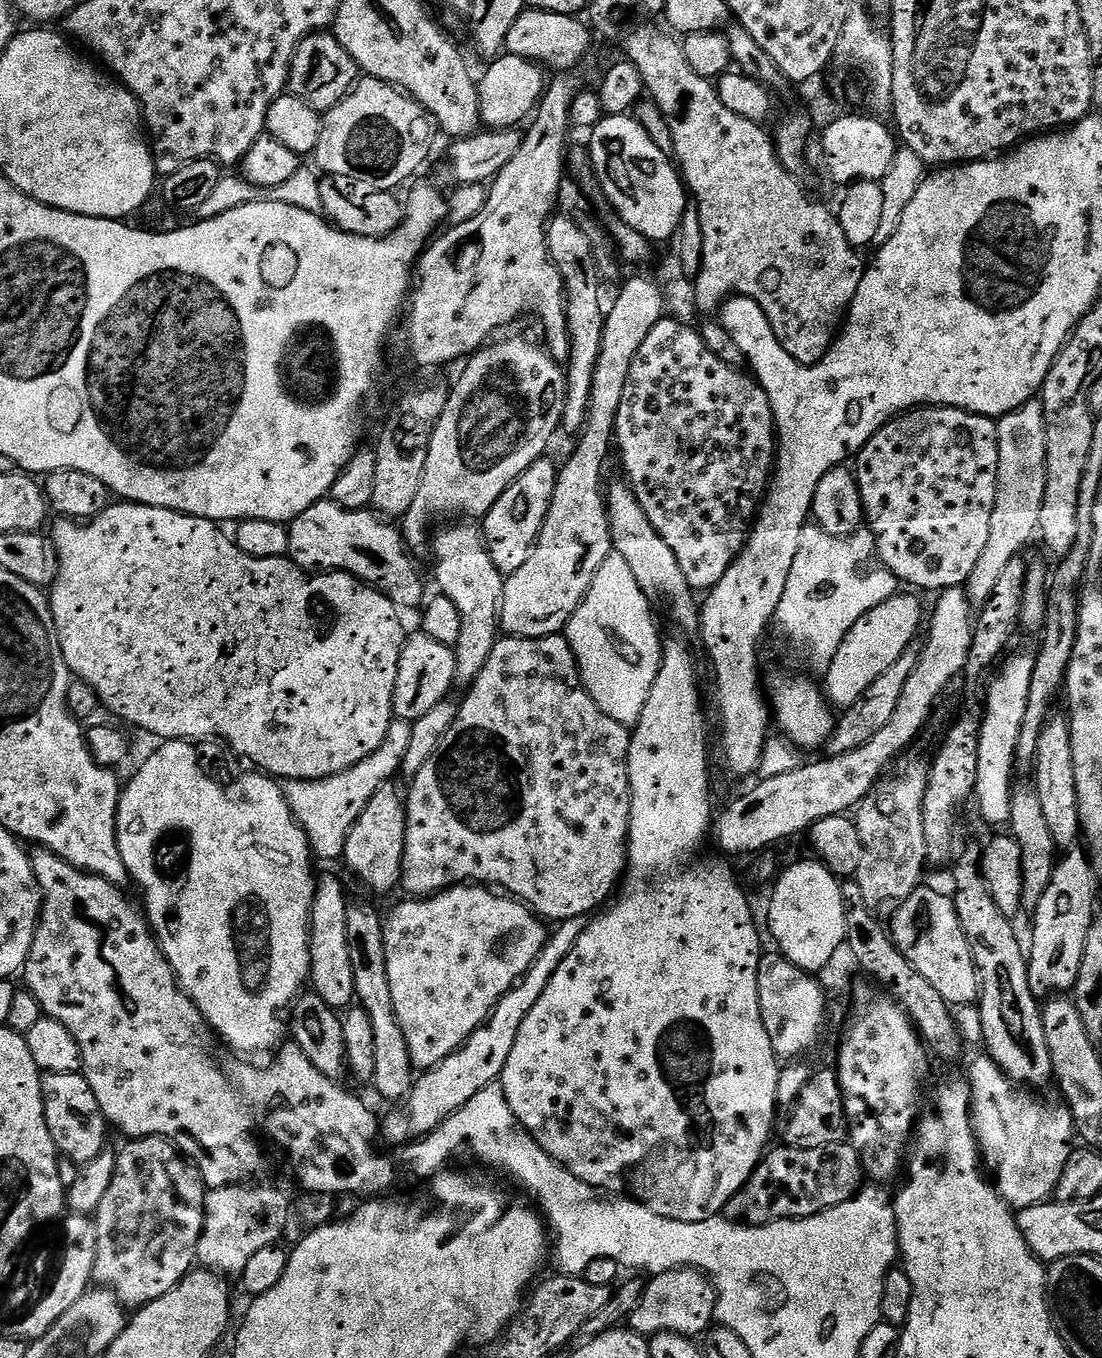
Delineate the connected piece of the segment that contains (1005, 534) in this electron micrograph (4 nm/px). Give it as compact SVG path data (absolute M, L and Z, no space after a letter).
M1039 399L1027 400L1018 410L1010 410L999 417L998 478L994 515L990 517L990 539L978 558L978 566L970 574L966 585L973 609L979 610L990 598L994 586L1006 566L1021 555L1020 551L1031 542L1040 530L1042 498L1046 492L1046 424Z

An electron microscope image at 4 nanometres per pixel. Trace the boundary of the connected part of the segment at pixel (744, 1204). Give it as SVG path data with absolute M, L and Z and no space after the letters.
M847 1142L822 1146L818 1150L779 1147L773 1147L765 1155L748 1185L730 1198L727 1219L749 1226L772 1224L776 1220L801 1220L822 1210L842 1206L842 1202L854 1198L865 1183L860 1155Z

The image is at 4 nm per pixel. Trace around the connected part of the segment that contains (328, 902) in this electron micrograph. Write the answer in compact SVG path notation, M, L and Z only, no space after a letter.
M321 875L316 881L316 893L312 899L312 913L308 915L308 945L310 946L311 991L326 1002L326 1006L344 1010L356 1000L354 972L350 970L350 946L346 946L345 914L348 900L344 888L332 876Z

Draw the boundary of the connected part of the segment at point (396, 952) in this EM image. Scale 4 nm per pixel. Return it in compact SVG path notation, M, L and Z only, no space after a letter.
M471 882L457 884L454 888L446 888L434 896L423 898L404 898L404 901L393 910L389 916L383 917L384 921L384 946L386 950L386 978L390 980L390 994L394 998L394 1006L398 1014L398 1022L402 1026L402 1034L406 1036L409 1058L412 1060L412 1067L416 1070L427 1070L436 1067L450 1055L457 1052L460 1047L478 1030L484 1019L494 1010L494 1006L516 983L526 974L526 970L538 958L542 946L548 941L550 935L545 921L541 920L535 912L526 904L507 895L497 894L491 887L477 886Z

